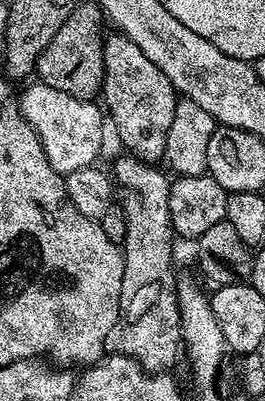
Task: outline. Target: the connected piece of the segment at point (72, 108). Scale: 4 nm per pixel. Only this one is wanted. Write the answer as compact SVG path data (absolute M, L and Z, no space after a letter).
M39 80L33 83L33 86L19 91L18 101L22 116L30 128L34 128L42 144L46 160L50 160L52 167L62 176L93 165L104 142L105 111L95 101L66 96L66 92L58 92L58 88L50 88Z

